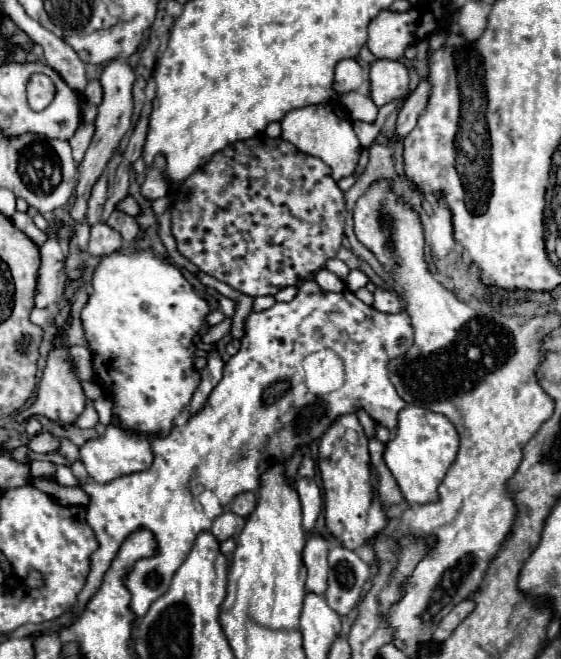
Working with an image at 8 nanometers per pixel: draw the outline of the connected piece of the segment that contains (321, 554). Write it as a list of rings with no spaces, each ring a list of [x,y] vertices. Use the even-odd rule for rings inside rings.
[[[311,536],[303,548],[303,564],[307,568],[305,592],[325,594],[327,590],[327,540]]]

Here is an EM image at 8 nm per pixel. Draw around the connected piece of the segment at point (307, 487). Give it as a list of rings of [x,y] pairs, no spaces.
[[[295,480],[293,482],[295,492],[301,500],[301,512],[303,512],[303,530],[309,532],[315,526],[315,520],[321,512],[321,490],[313,480]]]

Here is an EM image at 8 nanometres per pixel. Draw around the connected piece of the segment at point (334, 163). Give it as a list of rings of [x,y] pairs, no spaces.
[[[317,104],[317,106],[305,106],[305,108],[297,108],[285,114],[285,118],[281,120],[283,126],[283,140],[289,140],[293,146],[297,146],[301,152],[309,154],[309,156],[317,156],[319,160],[323,160],[333,174],[333,180],[339,182],[345,176],[351,176],[357,168],[359,162],[359,140],[353,132],[351,120],[343,114],[337,114],[331,110],[331,106],[327,104]]]

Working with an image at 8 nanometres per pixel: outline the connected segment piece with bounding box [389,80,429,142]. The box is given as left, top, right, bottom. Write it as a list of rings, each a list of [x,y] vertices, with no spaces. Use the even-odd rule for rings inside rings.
[[[421,80],[417,90],[403,102],[401,110],[399,110],[399,116],[397,116],[397,124],[395,124],[395,132],[393,136],[389,138],[391,142],[399,142],[403,140],[417,124],[417,118],[419,114],[425,110],[425,104],[429,100],[429,82],[427,80]]]

